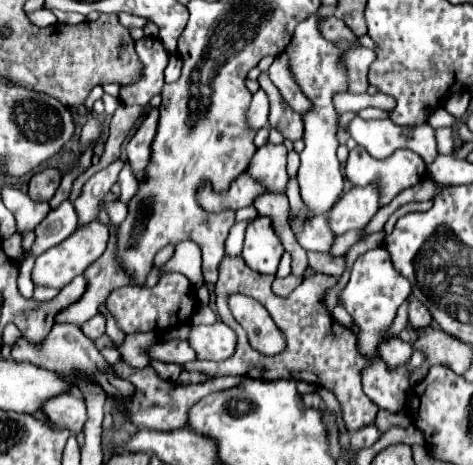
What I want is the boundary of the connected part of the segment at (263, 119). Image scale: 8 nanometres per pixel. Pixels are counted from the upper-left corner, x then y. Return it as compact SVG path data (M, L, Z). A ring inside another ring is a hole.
M262 89L252 95L250 107L246 111L246 123L250 129L268 127L268 95Z

